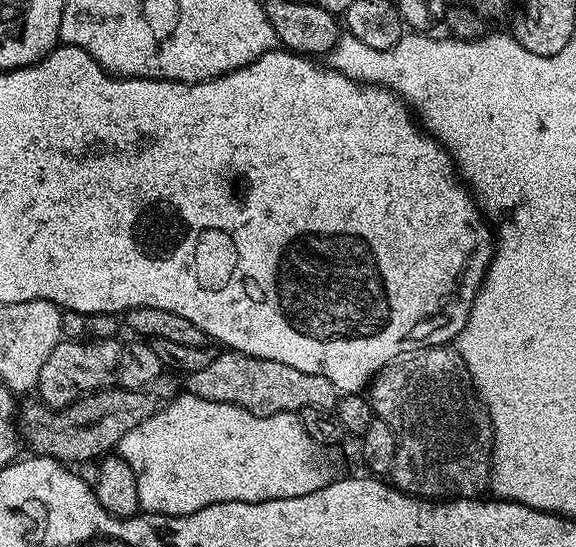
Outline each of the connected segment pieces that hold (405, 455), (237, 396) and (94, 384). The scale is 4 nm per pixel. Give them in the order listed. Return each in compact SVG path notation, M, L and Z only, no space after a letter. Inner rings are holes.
M455 347L419 348L391 360L370 381L373 413L394 430L396 453L390 480L407 496L441 500L474 500L489 491L492 478L492 420L485 412L466 362Z
M231 350L217 354L206 370L187 373L186 392L210 402L226 402L245 408L255 416L273 416L283 412L300 414L306 408L332 410L338 399L334 385L318 374L306 374L294 370L294 366L286 366L286 362L270 362L266 358L254 358Z
M61 339L54 350L50 350L50 358L42 366L42 374L38 374L35 391L40 392L39 399L55 410L72 404L85 394L101 392L103 388L113 387L116 379L116 367L122 347L121 341L111 340L66 340Z

